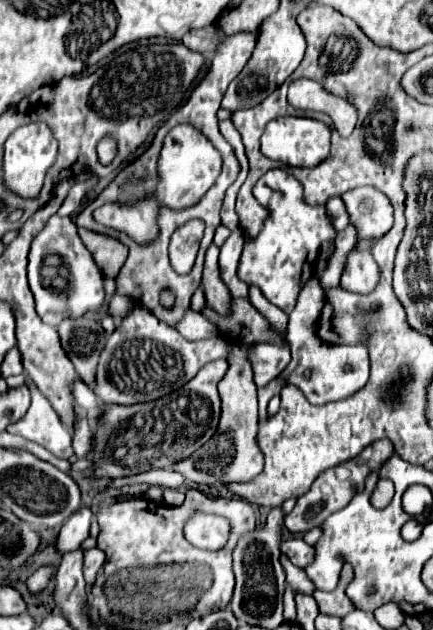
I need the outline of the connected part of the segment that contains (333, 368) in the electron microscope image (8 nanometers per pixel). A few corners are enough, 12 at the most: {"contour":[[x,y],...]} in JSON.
{"contour":[[318,279],[289,314],[287,371],[259,389],[259,419],[285,383],[309,403],[355,395],[369,379],[365,345],[317,335]]}

